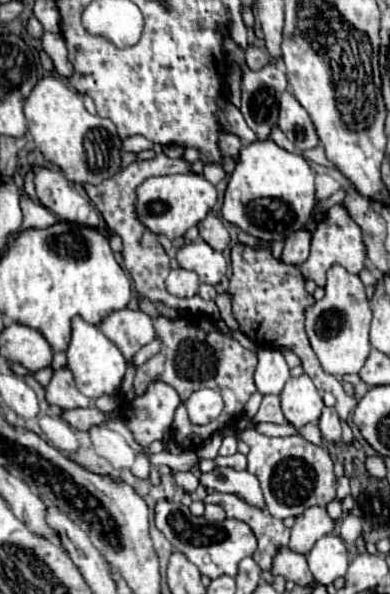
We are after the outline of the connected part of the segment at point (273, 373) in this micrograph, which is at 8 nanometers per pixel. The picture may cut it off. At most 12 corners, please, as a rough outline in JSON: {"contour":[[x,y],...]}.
{"contour":[[240,331],[230,337],[256,351],[256,387],[262,395],[280,395],[290,369],[272,347],[254,345]]}

